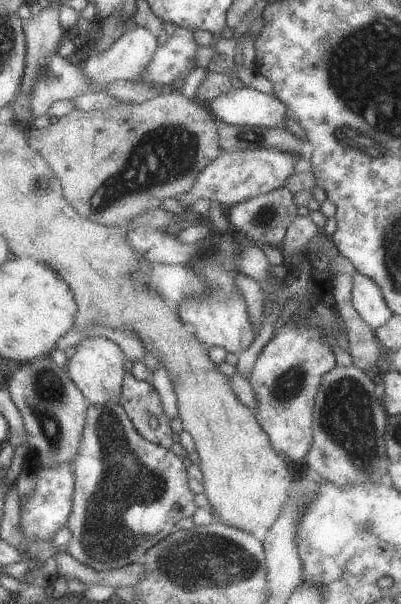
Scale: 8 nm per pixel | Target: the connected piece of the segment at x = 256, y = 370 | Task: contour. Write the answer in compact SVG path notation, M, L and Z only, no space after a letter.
M289 321L273 333L258 353L248 383L254 392L255 420L268 436L273 450L289 462L302 462L312 443L310 418L321 377L336 365L322 336L307 325Z

